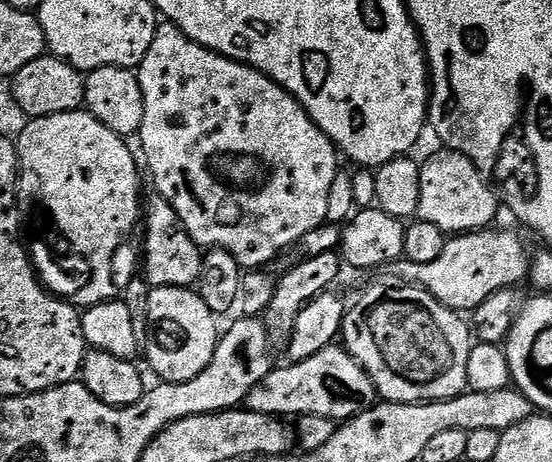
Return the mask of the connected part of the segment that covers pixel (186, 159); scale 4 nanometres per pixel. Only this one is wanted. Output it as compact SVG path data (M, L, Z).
M170 23L160 24L155 30L153 43L149 43L149 51L145 51L145 59L137 67L137 76L145 103L145 115L141 119L137 141L143 144L143 157L147 160L147 169L151 172L152 179L155 180L154 192L171 204L187 234L204 250L224 249L229 251L229 255L233 255L233 259L237 259L244 270L258 270L269 266L267 264L286 247L287 241L298 242L301 235L327 221L329 187L333 187L333 179L341 172L340 154L331 140L319 130L313 118L303 110L302 105L277 82L232 57L223 57L212 49L198 45L196 41L188 41L186 35Z

